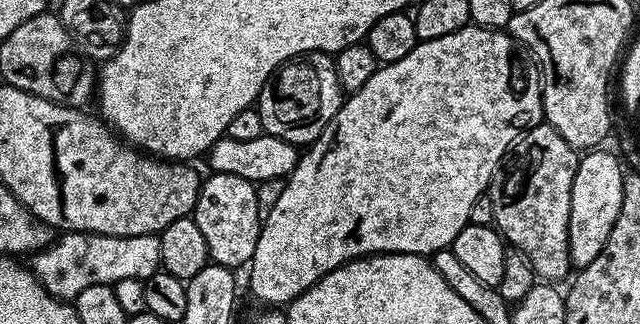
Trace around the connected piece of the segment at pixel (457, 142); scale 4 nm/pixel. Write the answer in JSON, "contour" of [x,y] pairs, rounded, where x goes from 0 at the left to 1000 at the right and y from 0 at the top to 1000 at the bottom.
{"contour":[[[739,71],[728,77],[719,96],[706,96],[706,108],[688,108],[688,120],[669,120],[667,127],[655,127],[650,145],[644,145],[644,157],[638,157],[638,170],[631,170],[631,182],[619,182],[617,188],[605,188],[581,231],[581,244],[575,244],[575,256],[569,256],[569,269],[563,269],[555,287],[545,290],[536,309],[534,324],[528,336],[528,349],[519,373],[509,383],[506,404],[497,426],[488,438],[484,451],[467,481],[463,515],[453,531],[453,543],[445,549],[447,574],[438,602],[438,614],[431,614],[431,639],[425,639],[425,651],[413,660],[409,710],[400,738],[400,775],[394,787],[388,821],[391,840],[391,904],[405,929],[409,948],[447,948],[453,932],[459,929],[475,898],[481,898],[495,873],[513,836],[519,836],[525,824],[531,824],[545,806],[555,806],[559,793],[575,793],[586,781],[650,781],[655,787],[675,787],[689,769],[702,769],[708,759],[713,725],[719,725],[719,713],[725,713],[725,701],[734,691],[734,667],[738,664],[738,639],[744,627],[744,614],[750,614],[750,602],[761,593],[766,580],[766,556],[772,549],[772,531],[778,522],[778,509],[784,500],[786,485],[797,469],[797,451],[816,420],[822,401],[848,383],[847,358],[847,253],[841,222],[841,204],[833,185],[816,179],[817,154],[808,127],[797,111],[795,99],[783,90],[759,90],[755,77],[742,77]]]}

